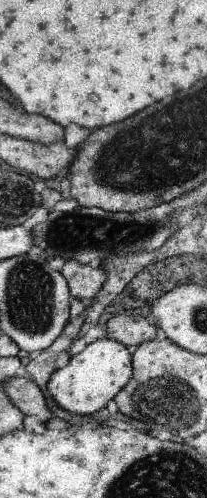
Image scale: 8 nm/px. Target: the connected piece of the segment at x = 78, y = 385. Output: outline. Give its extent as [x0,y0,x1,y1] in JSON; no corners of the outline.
[47,338,131,418]

